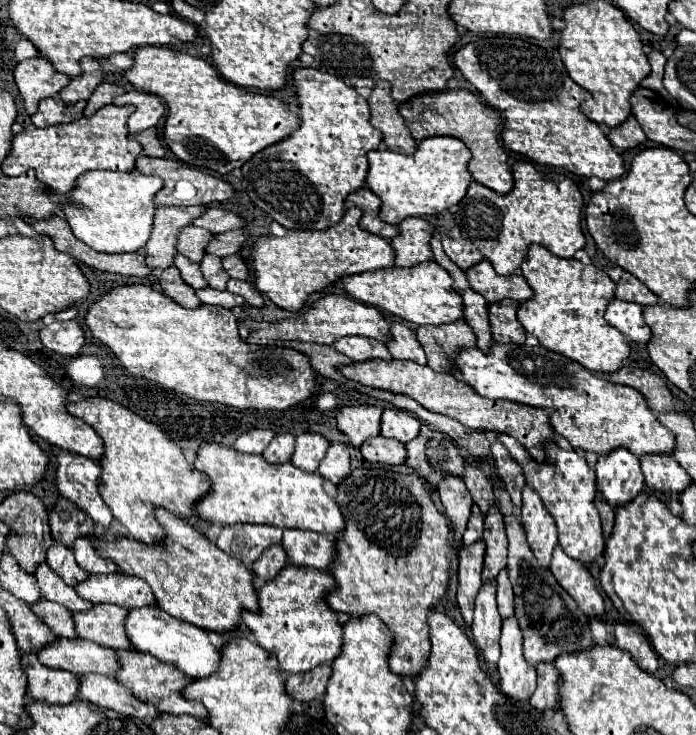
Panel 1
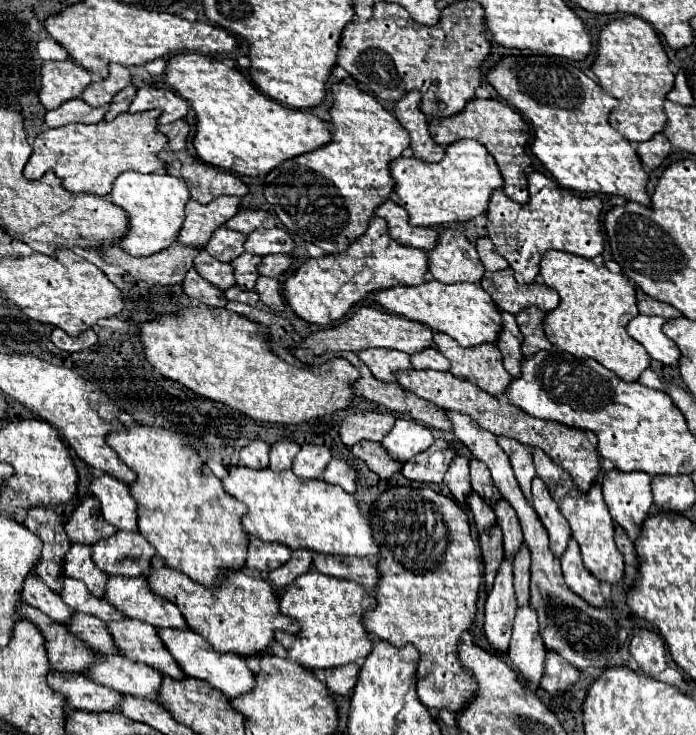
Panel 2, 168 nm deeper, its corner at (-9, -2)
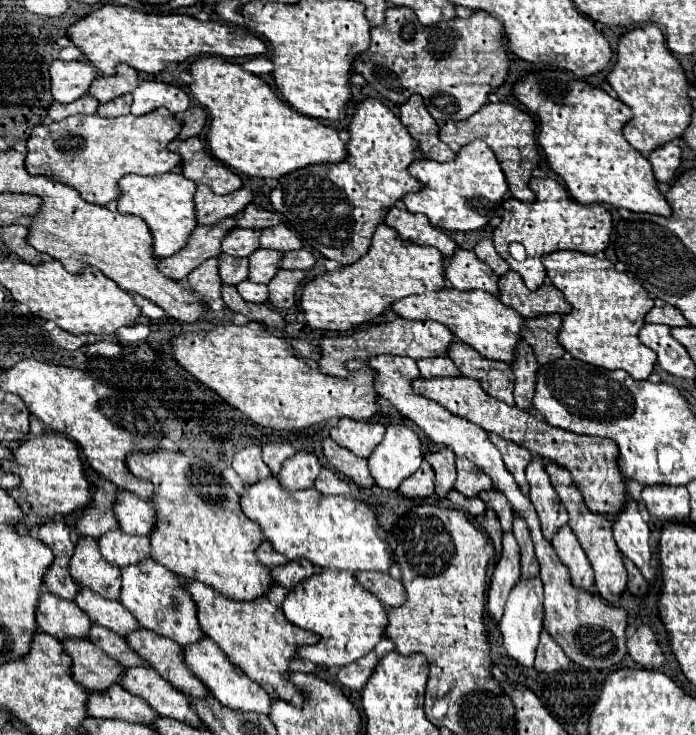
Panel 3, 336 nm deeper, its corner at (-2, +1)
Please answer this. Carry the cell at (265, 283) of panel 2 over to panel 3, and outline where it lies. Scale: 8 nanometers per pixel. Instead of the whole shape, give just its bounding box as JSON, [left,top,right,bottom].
[267,269,305,309]

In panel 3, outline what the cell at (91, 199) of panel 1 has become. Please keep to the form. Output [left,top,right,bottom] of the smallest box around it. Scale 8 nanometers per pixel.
[117,171,197,257]

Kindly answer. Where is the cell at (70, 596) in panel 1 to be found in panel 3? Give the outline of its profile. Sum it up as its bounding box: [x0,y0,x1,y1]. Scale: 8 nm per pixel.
[75,589,139,635]

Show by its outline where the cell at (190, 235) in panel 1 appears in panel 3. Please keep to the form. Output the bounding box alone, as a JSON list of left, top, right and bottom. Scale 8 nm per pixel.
[221,227,259,257]

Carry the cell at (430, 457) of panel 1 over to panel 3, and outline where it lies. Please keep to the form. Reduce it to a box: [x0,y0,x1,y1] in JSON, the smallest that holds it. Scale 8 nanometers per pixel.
[399,461,435,499]

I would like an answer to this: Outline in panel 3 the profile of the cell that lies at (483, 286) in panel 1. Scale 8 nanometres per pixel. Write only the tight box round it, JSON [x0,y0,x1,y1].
[499,271,571,319]

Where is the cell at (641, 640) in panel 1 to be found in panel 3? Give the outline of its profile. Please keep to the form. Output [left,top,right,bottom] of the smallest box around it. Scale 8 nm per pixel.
[627,625,663,669]

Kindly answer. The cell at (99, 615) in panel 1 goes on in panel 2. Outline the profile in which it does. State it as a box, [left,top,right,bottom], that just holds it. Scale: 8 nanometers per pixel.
[108,618,186,678]

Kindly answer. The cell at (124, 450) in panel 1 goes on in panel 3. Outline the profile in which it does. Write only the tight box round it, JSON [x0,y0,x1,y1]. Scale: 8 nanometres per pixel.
[127,449,273,601]

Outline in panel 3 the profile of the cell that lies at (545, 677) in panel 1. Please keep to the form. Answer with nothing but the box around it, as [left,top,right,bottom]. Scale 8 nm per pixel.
[535,631,569,673]

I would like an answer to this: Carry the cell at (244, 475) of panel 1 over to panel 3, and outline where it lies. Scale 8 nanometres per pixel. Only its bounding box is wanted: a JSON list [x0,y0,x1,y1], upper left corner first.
[241,475,391,573]

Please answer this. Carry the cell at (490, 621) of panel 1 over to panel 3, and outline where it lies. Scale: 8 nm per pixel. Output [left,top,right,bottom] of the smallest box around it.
[487,533,521,625]

